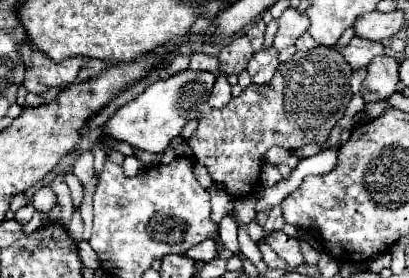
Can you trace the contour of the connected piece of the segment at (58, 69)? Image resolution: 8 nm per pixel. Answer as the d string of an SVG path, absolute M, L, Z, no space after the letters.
M42 51L32 53L32 67L26 69L24 87L30 93L42 93L50 87L70 85L82 69L82 57L70 57L62 63L48 59Z

